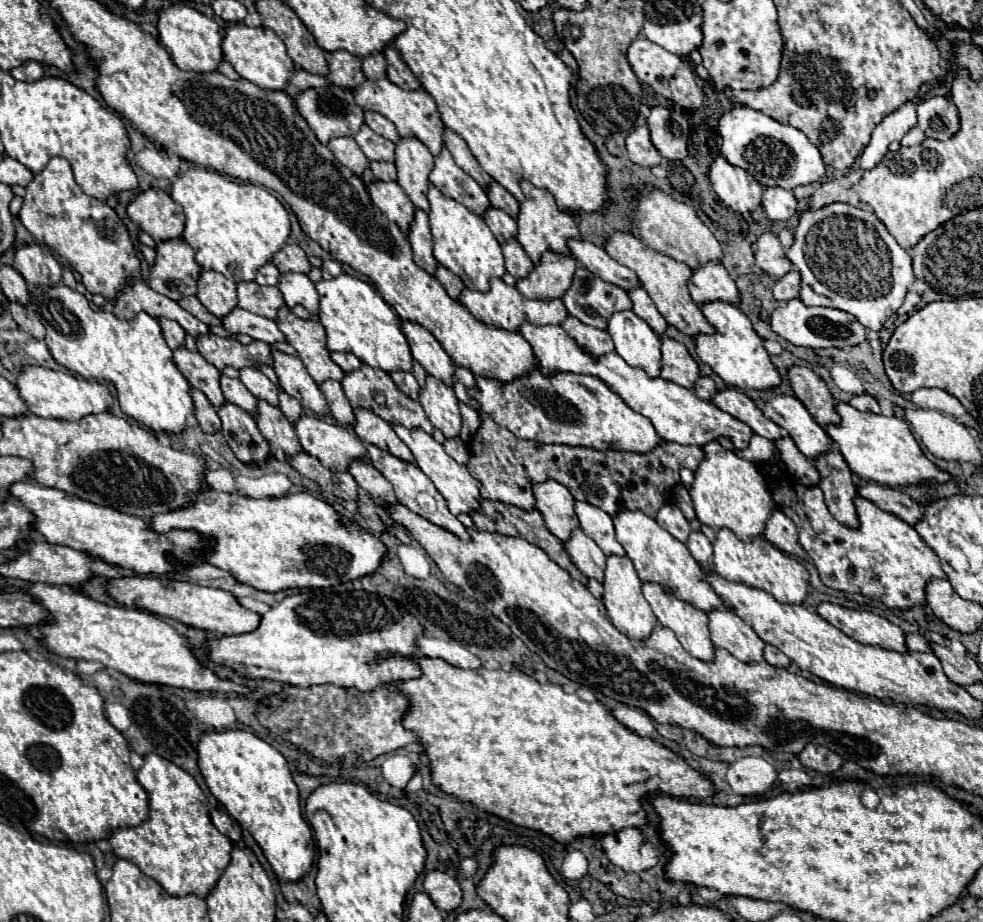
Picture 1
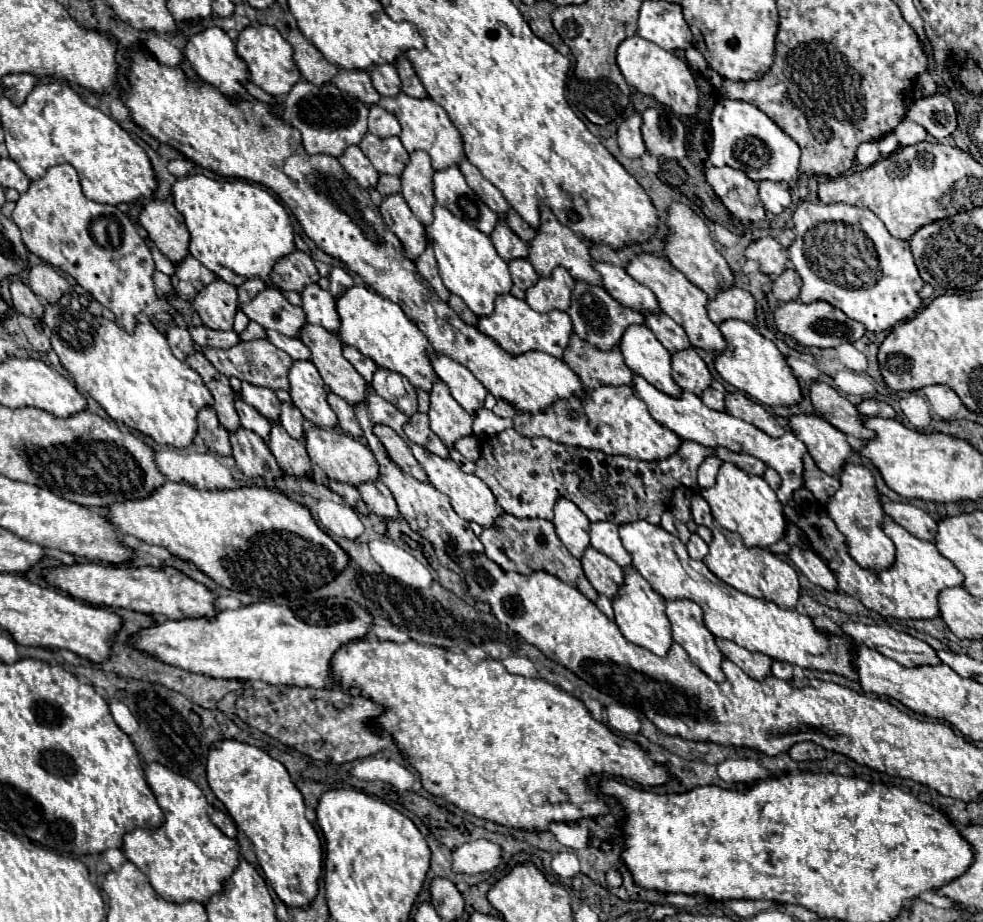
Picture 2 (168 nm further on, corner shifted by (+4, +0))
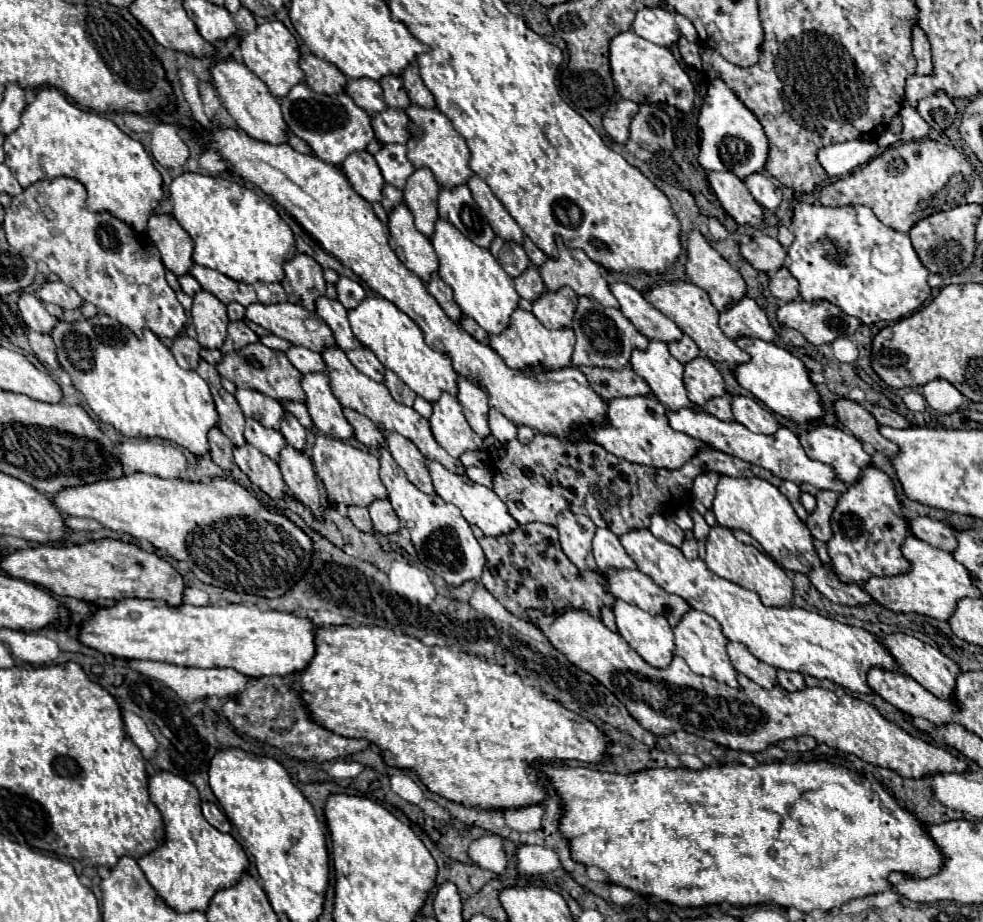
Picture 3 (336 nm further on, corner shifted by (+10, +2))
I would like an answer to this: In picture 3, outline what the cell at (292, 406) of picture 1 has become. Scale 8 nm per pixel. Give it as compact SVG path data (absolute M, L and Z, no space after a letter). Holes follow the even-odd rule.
M290 412L282 414L282 422L280 422L280 432L286 438L286 442L290 446L294 446L296 450L304 448L306 442L306 430L304 426L300 426L300 422L296 420L296 416L292 416Z

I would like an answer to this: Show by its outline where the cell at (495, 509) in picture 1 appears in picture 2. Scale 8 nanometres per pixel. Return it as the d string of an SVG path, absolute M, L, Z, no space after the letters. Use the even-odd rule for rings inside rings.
M504 514L498 518L498 522L490 528L484 528L482 534L478 536L480 542L486 548L486 556L496 562L504 572L518 572L522 576L530 576L532 572L548 572L556 578L560 578L564 584L576 588L582 592L588 600L596 602L598 592L592 588L588 578L584 576L582 564L578 558L574 558L566 546L562 546L562 540L556 536L554 524L548 520L538 520L538 518L514 518L510 514Z

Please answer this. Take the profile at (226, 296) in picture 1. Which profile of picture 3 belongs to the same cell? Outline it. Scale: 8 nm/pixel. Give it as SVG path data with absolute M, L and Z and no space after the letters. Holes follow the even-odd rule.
M200 290L194 294L192 304L192 324L198 332L198 342L204 348L220 348L226 338L226 304L220 302L216 296L212 296L206 290Z

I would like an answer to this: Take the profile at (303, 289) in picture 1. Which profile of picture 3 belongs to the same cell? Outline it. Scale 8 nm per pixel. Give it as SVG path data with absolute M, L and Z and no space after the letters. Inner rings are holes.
M328 296L316 298L316 316L320 316L330 326L334 340L342 350L352 350L352 348L362 346L354 338L354 334L350 330L348 316L346 316L346 308L338 300L330 300Z

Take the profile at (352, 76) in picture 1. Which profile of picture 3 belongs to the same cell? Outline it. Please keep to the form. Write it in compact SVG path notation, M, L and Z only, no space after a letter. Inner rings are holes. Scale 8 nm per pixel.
M356 78L346 82L346 94L368 114L378 114L386 108L382 88L376 80L370 78Z

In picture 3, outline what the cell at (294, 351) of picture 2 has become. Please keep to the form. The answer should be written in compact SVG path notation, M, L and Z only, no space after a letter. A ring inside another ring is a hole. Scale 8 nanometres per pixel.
M290 346L286 350L286 356L292 362L292 366L298 368L302 374L308 374L308 372L326 372L322 356L318 352L312 352L312 350L304 348L304 346Z

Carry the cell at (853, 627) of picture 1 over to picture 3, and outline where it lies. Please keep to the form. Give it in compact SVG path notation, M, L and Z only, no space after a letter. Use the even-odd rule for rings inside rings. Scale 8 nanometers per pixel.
M902 632L882 634L882 636L878 636L878 640L880 640L880 644L884 644L884 648L896 660L896 664L900 666L900 670L904 674L912 676L916 682L920 682L924 688L928 688L932 694L936 694L940 698L952 696L954 682L956 682L956 676L960 674L960 668L948 656L944 656L938 648L932 648L930 644L924 644L918 638L902 634Z

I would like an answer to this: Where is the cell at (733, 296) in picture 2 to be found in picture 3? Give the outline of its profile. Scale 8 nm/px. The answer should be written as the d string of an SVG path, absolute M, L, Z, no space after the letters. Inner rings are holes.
M748 296L720 312L718 324L730 340L736 340L738 336L752 336L772 342L776 338L776 332L770 326L764 310Z

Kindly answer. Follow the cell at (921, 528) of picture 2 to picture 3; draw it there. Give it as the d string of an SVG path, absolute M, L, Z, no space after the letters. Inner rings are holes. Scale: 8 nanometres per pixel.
M916 516L916 518L908 518L908 530L910 534L914 534L916 538L928 542L930 546L942 548L946 552L952 552L956 548L956 538L954 538L954 530L938 520L932 520L928 516Z

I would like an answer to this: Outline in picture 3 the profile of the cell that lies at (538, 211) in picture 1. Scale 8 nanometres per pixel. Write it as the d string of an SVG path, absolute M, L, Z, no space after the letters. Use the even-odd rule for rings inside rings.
M556 238L558 258L546 258L538 268L544 286L554 292L562 286L570 286L576 294L586 294L600 302L602 306L618 308L618 300L608 290L608 282L602 278L600 266L592 262L584 250L566 248L560 238Z

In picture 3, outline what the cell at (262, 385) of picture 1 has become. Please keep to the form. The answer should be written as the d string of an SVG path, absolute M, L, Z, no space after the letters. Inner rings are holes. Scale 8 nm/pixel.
M238 388L234 396L236 396L244 416L258 420L266 428L276 428L278 430L280 416L284 412L278 400L272 400L270 396L264 396L262 392L248 390L248 388Z

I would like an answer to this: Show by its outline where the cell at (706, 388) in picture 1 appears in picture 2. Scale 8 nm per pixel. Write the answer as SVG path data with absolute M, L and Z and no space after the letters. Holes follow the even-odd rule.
M706 388L702 394L702 402L718 412L726 412L726 404L724 404L724 394L718 392L716 388Z

